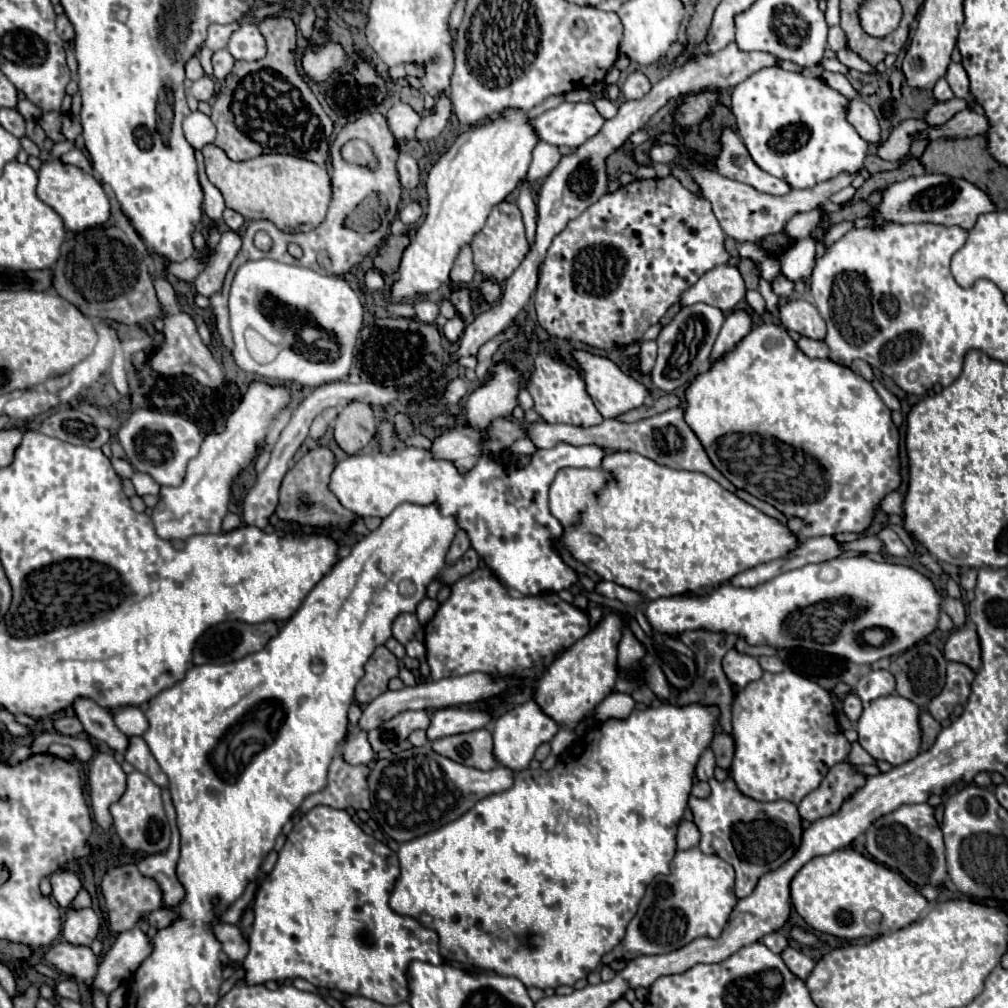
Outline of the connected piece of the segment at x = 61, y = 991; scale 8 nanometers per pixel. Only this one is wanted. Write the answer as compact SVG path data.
M64 979L56 985L56 995L58 997L66 997L72 1001L80 1001L80 993L78 993L78 985L72 979Z

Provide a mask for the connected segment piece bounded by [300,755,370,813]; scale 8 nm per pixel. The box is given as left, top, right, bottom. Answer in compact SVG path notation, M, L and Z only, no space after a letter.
M340 755L332 759L328 771L328 785L312 793L300 805L300 811L306 813L316 805L328 805L334 809L370 809L370 795L368 795L368 773L366 765L348 765Z

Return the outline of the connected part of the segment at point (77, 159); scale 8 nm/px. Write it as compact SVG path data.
M72 149L72 151L68 151L66 155L62 155L62 157L60 157L60 161L62 161L62 163L76 165L76 167L84 169L86 173L92 173L92 165L90 165L90 161L88 161L88 157L84 155L84 151L82 151L82 149Z

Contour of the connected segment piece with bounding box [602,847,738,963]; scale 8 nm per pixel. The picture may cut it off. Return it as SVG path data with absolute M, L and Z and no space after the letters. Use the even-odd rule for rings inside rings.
M698 847L676 851L674 859L670 861L670 873L656 875L652 879L634 919L626 927L626 937L616 951L604 955L602 963L612 963L620 955L630 959L636 955L670 953L688 945L696 937L716 939L722 933L736 903L734 869L730 863L718 855L704 855Z

